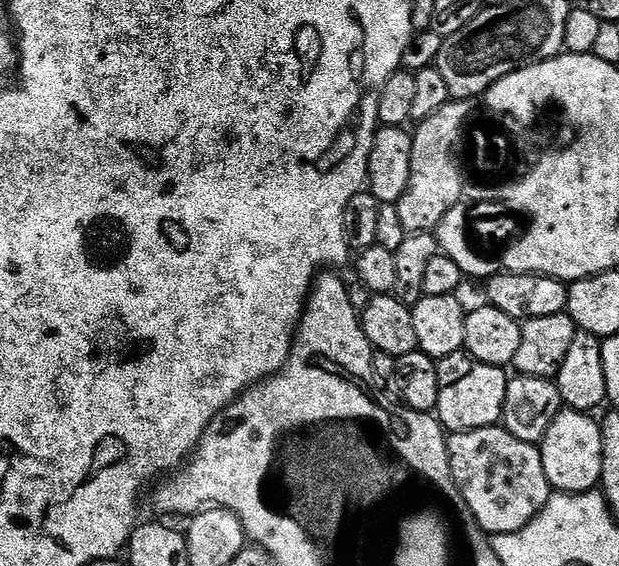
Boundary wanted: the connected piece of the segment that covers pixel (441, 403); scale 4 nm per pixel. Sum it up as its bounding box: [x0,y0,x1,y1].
[435,350,510,432]

